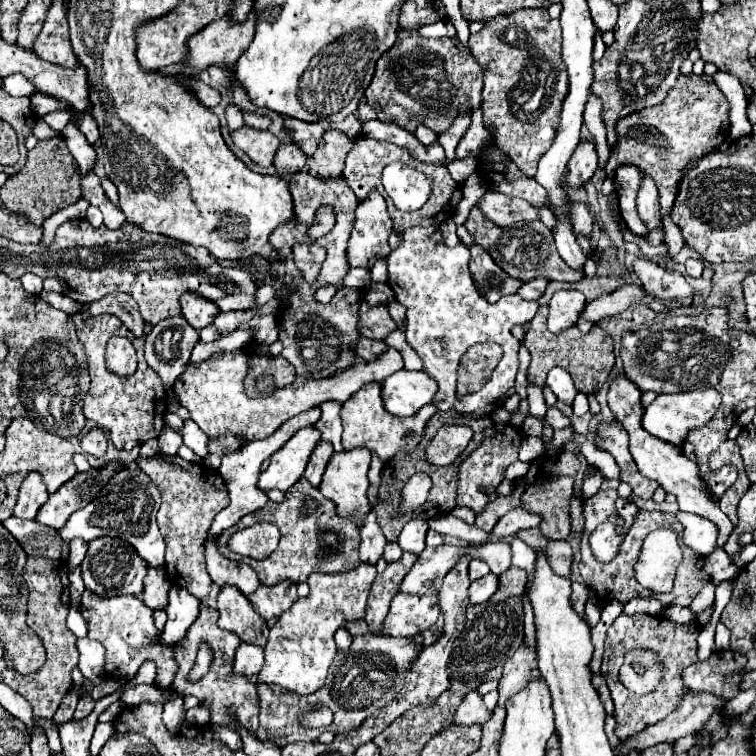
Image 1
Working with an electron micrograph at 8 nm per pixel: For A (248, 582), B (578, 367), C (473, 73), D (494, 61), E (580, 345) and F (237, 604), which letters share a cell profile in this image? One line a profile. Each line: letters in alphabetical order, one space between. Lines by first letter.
A
B E
C
D
F

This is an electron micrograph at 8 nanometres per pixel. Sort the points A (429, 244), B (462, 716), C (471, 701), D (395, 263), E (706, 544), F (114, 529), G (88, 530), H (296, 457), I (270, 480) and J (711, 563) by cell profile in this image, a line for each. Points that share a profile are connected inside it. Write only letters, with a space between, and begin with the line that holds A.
A D
B C
E
F G
H I
J

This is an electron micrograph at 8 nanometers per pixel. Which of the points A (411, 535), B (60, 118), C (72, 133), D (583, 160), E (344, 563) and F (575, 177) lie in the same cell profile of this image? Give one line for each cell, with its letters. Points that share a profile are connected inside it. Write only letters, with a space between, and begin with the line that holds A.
A
B
C
D F
E

